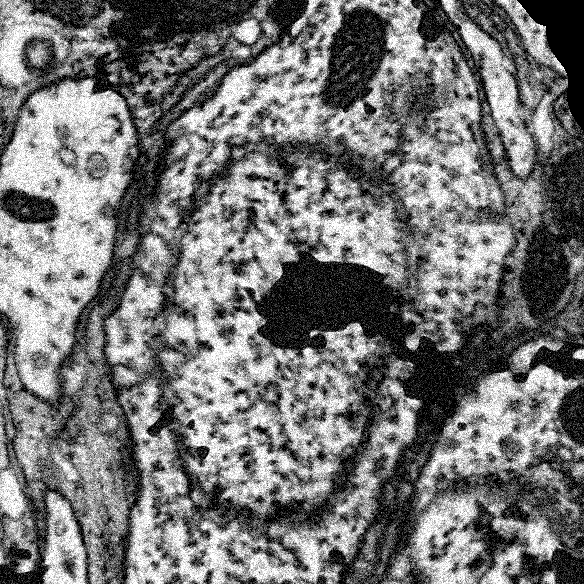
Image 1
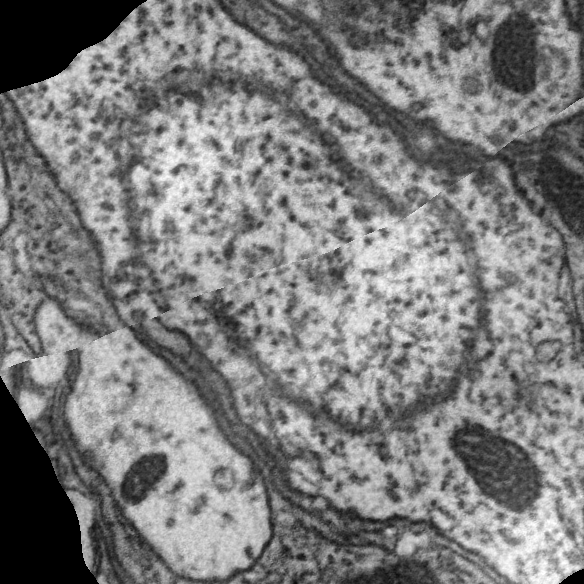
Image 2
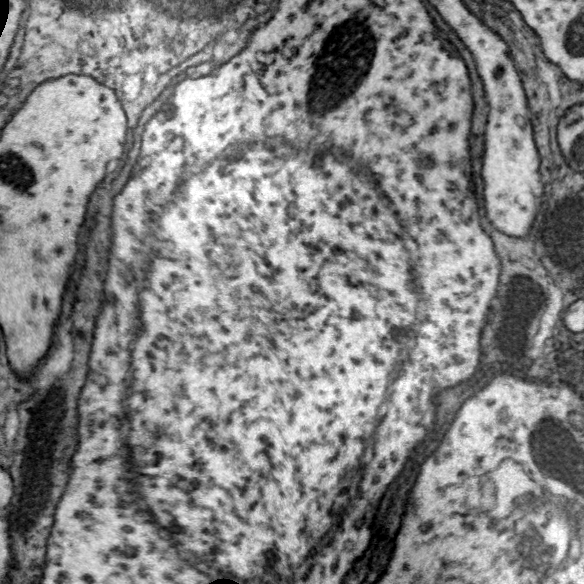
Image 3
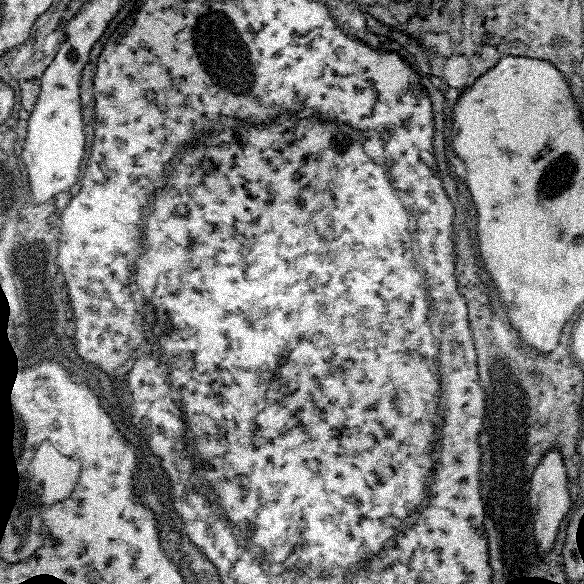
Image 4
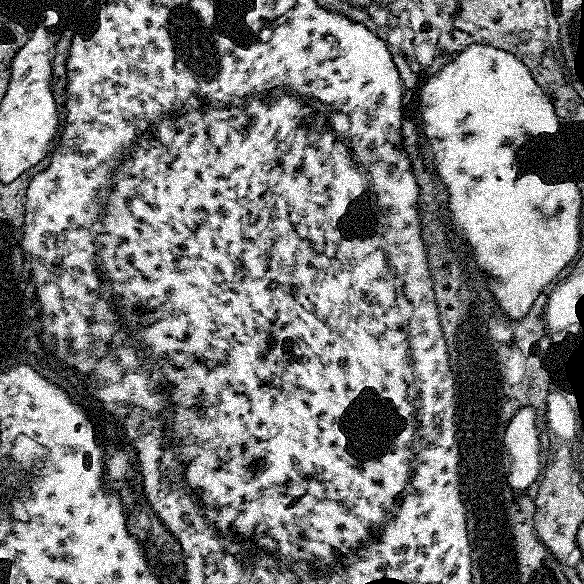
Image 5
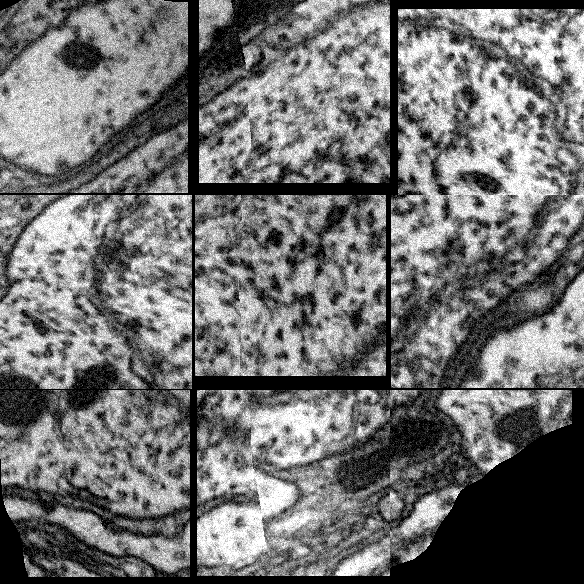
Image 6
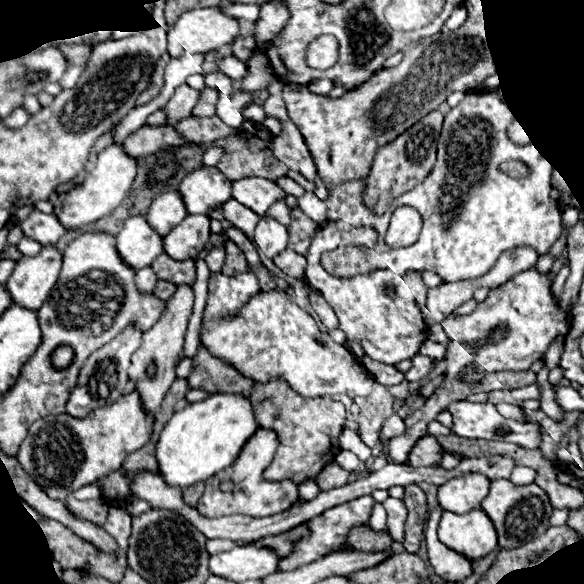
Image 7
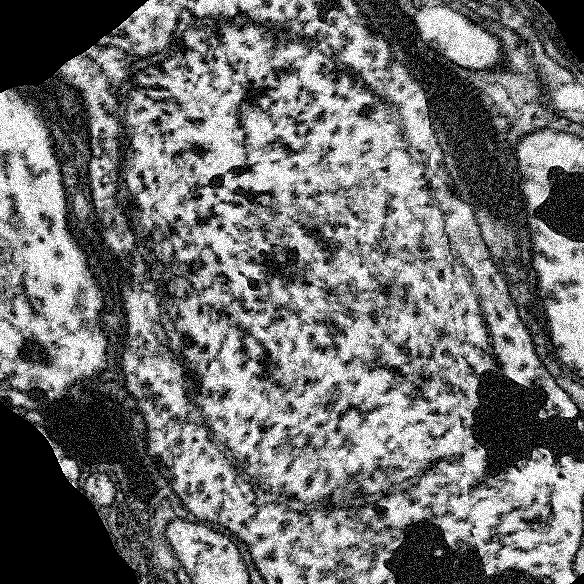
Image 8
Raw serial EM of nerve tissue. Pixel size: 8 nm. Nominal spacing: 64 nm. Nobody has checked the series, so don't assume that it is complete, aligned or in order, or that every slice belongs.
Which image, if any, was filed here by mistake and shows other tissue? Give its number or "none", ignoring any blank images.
7

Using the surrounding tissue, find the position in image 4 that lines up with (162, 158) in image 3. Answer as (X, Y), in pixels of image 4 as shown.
(406, 147)

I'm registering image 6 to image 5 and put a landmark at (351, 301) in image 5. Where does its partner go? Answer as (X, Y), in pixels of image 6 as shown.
(277, 112)

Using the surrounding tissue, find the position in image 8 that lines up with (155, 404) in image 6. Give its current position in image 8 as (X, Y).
(357, 511)

